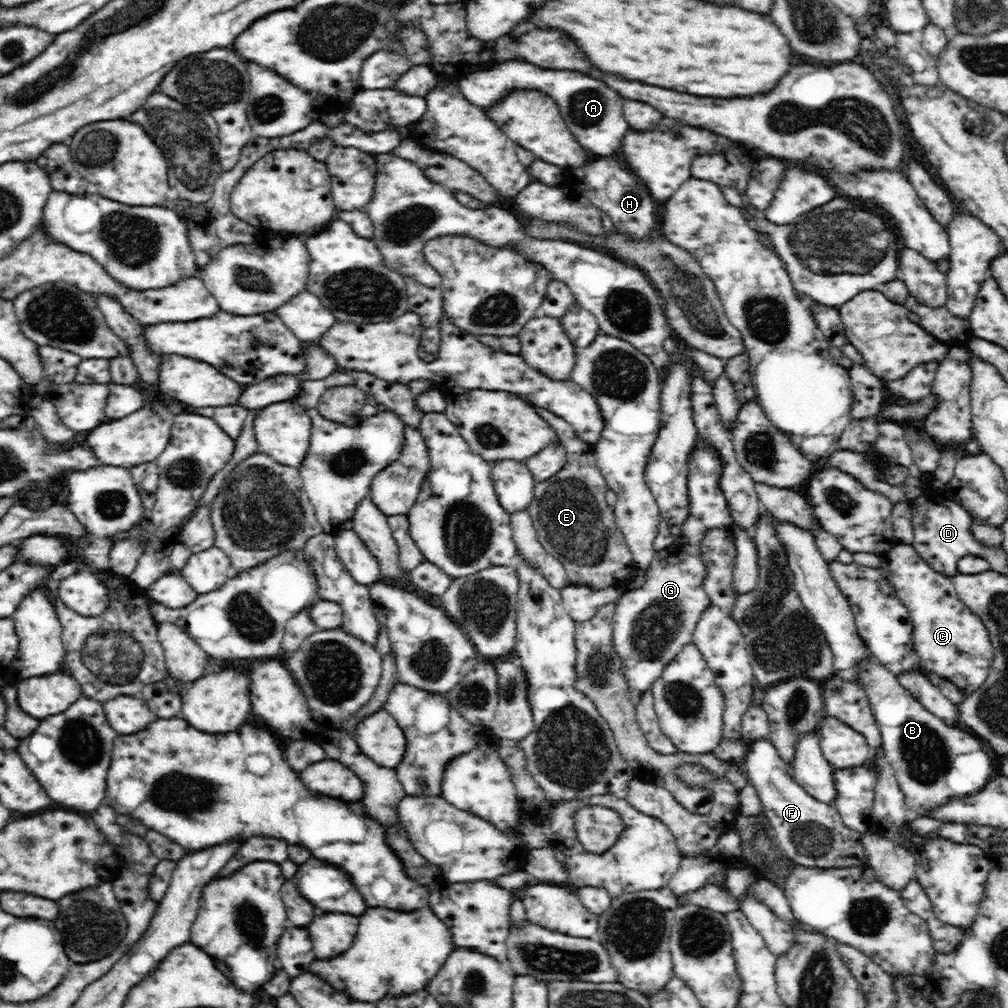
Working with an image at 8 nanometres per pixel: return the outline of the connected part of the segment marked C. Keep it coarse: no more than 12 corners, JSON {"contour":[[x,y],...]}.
{"contour":[[910,544],[889,553],[919,669],[967,696],[993,664],[988,629]]}

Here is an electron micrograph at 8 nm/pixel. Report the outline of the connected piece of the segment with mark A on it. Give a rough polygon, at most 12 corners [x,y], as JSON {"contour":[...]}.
{"contour":[[515,59],[458,80],[484,112],[514,88],[550,95],[594,155],[620,148],[622,96],[580,72]]}

